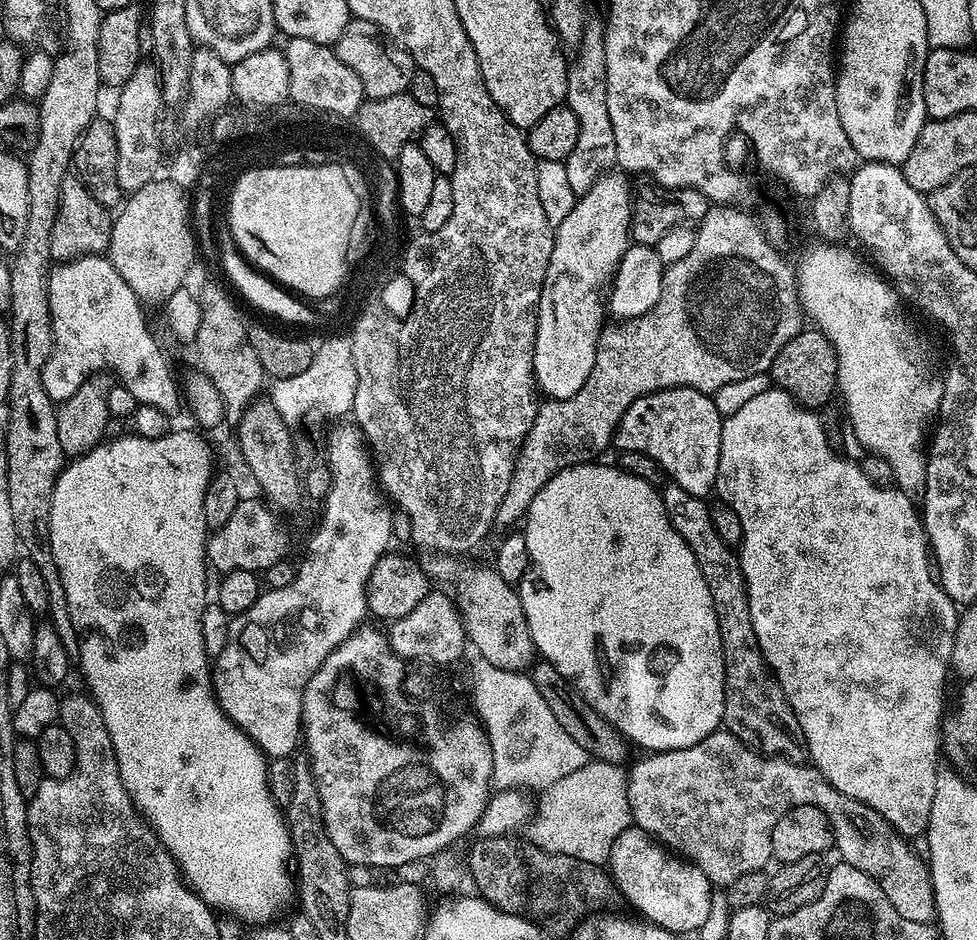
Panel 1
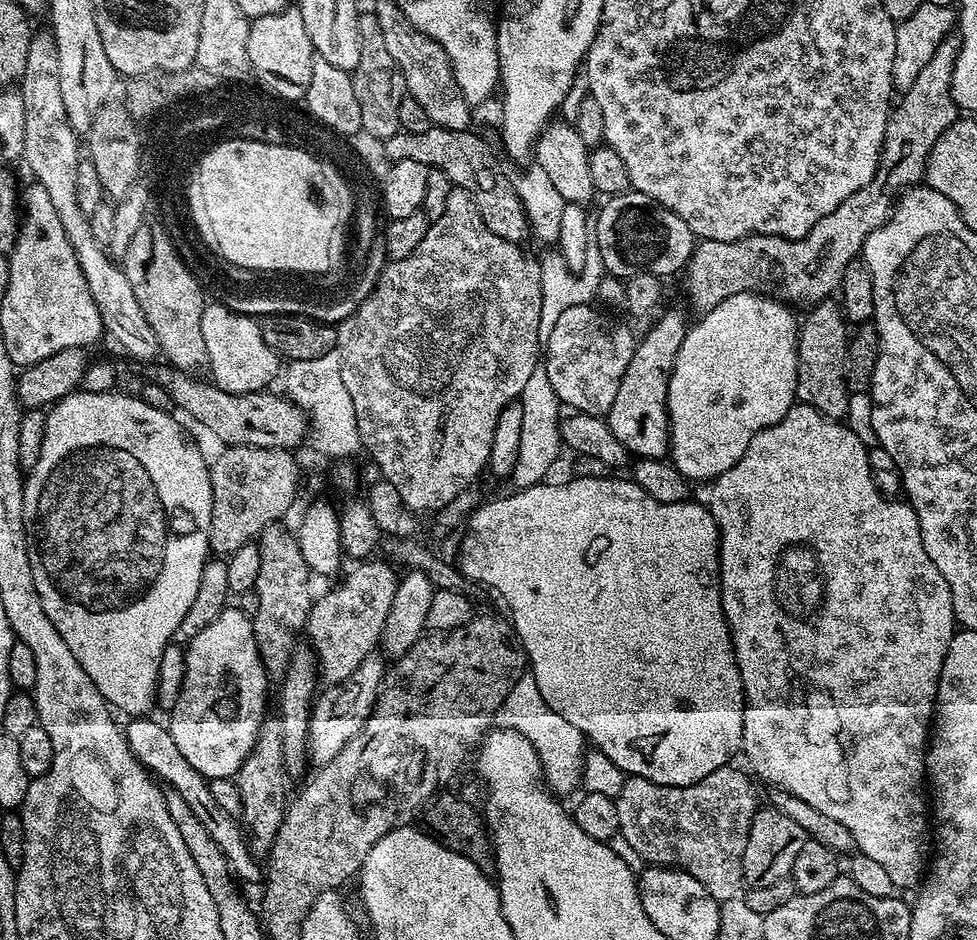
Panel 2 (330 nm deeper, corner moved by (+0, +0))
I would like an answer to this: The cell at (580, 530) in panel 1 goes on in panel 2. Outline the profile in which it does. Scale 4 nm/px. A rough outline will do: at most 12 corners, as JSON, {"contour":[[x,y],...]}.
{"contour":[[630,478],[481,503],[550,710],[628,776],[744,743],[720,531]]}

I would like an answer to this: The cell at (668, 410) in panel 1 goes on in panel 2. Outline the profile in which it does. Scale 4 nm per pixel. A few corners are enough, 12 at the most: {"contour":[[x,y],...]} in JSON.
{"contour":[[664,312],[606,417],[636,458],[667,457],[668,383],[690,327]]}

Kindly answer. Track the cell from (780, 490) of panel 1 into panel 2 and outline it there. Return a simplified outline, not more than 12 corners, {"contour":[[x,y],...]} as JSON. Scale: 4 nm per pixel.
{"contour":[[797,402],[711,481],[757,781],[917,887],[957,631]]}

